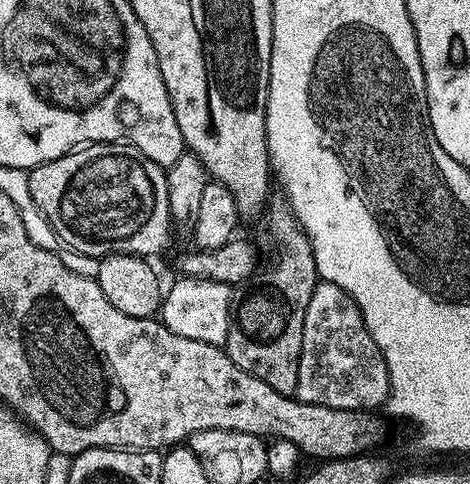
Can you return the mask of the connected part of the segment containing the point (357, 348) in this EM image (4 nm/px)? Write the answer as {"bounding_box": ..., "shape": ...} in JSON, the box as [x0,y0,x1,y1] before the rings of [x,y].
{"bounding_box":[297,279,390,410],"shape":[[[319,279],[308,300],[306,318],[310,322],[318,320],[318,328],[307,326],[304,330],[297,399],[305,404],[359,410],[370,406],[366,404],[381,405],[390,395],[390,375],[356,301],[340,286]]]}

